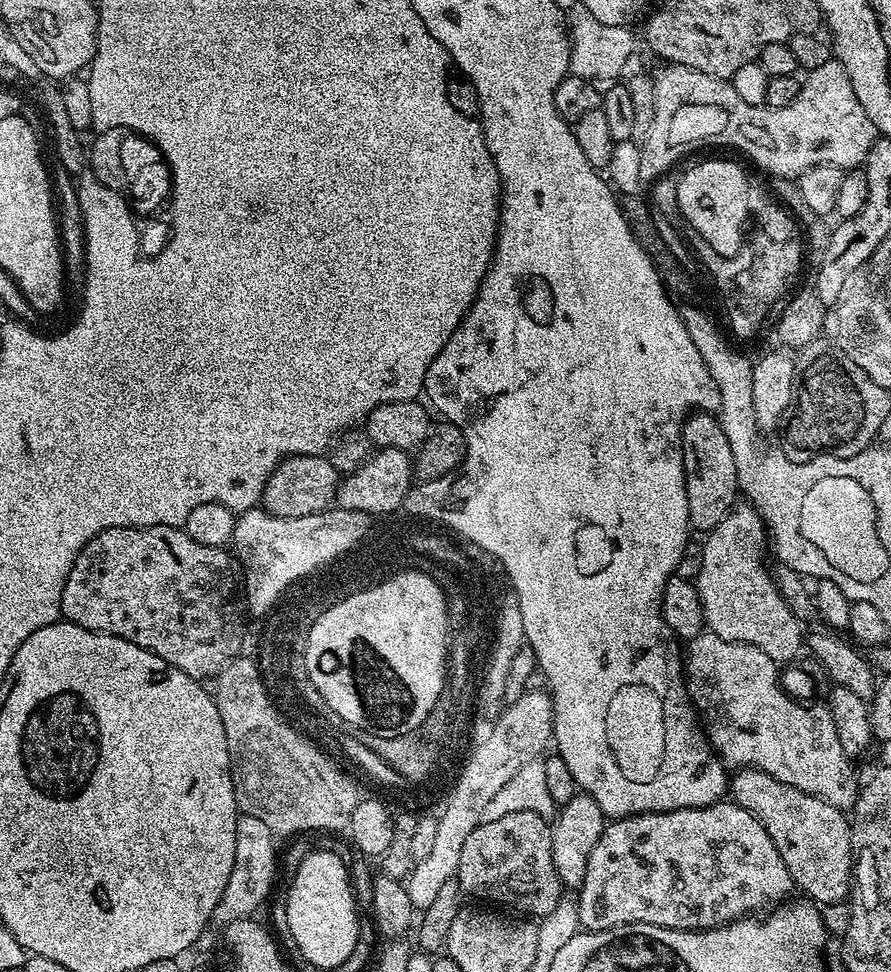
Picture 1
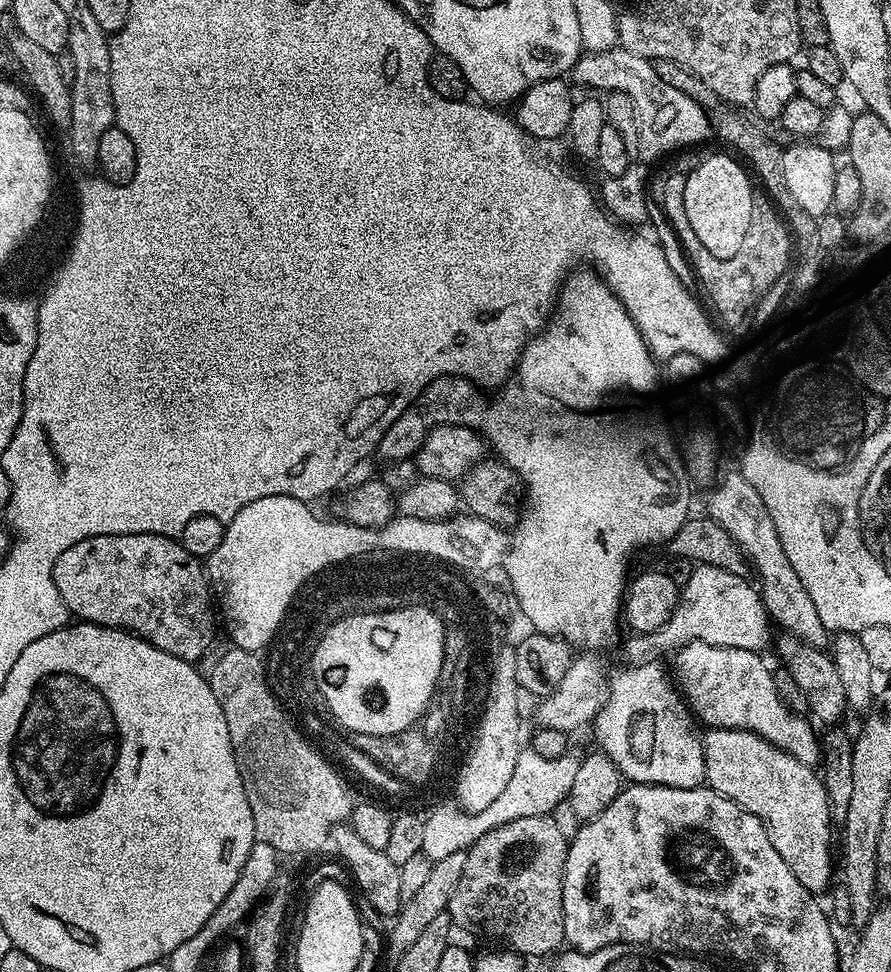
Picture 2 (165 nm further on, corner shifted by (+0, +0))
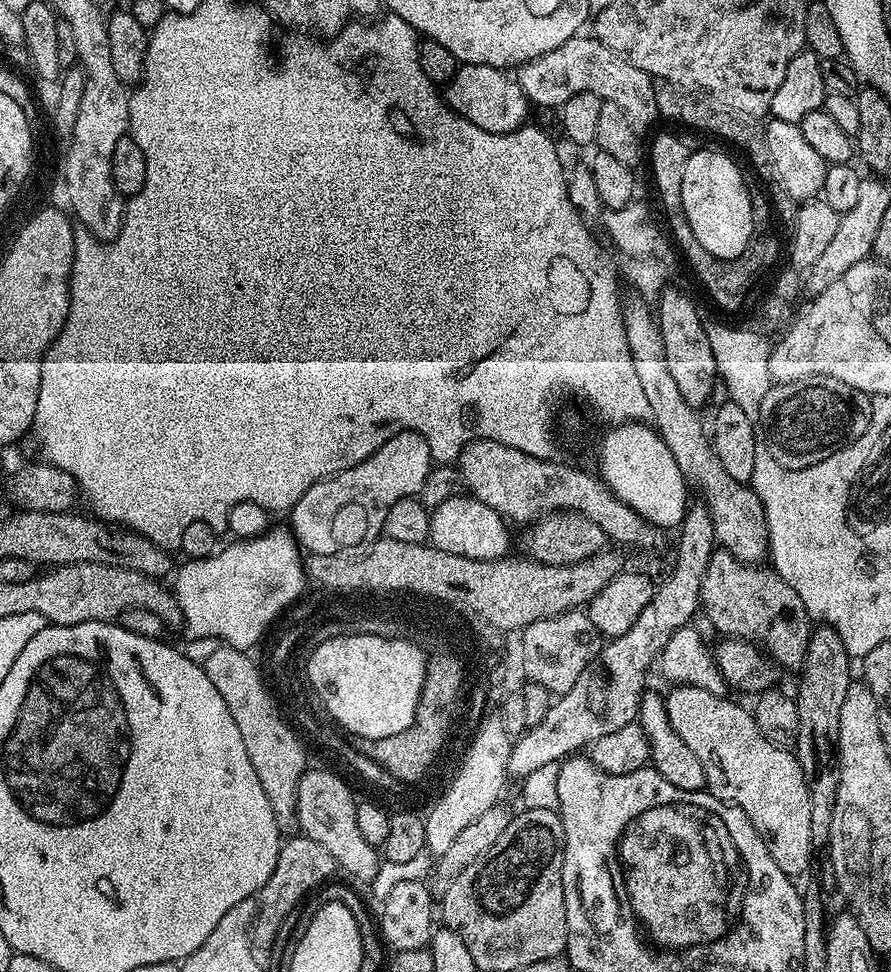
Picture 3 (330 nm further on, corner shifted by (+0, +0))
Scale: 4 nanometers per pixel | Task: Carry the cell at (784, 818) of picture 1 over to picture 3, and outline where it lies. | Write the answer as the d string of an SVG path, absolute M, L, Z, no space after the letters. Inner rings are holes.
M677 684L669 687L664 696L666 714L670 718L670 726L690 746L690 751L702 762L704 782L707 791L726 804L734 804L741 808L750 818L754 830L766 842L768 852L778 862L778 870L788 876L799 878L812 864L812 827L810 826L810 790L806 778L802 774L802 766L796 760L795 751L770 742L758 730L758 722L747 707L727 700L727 695L717 694L689 684Z

